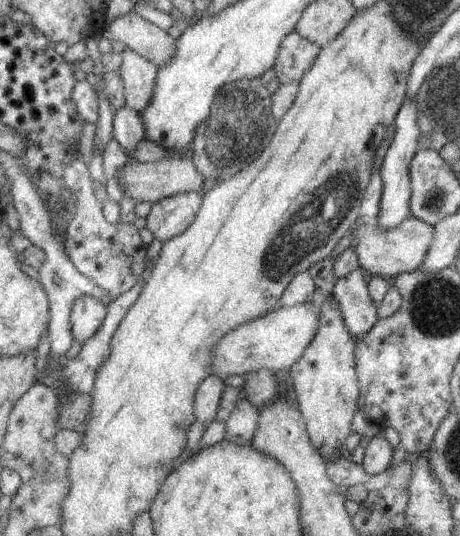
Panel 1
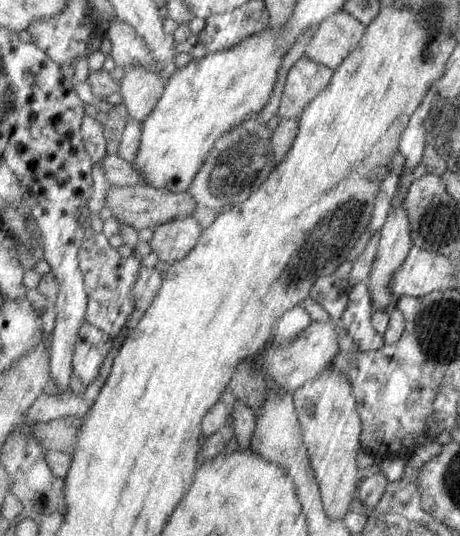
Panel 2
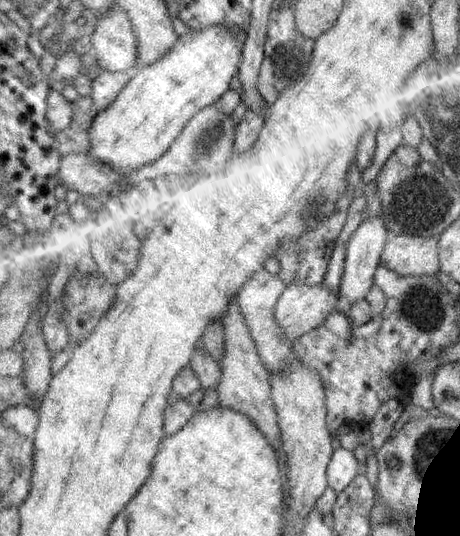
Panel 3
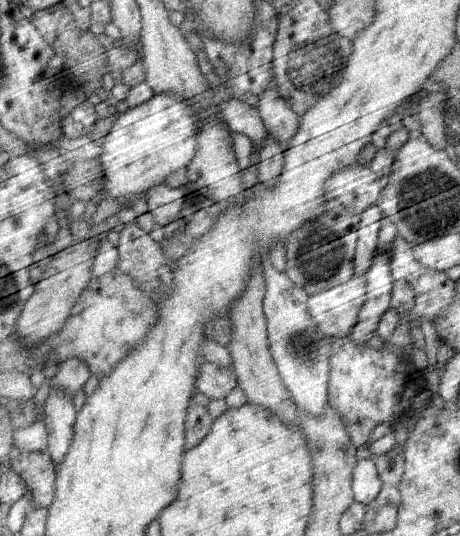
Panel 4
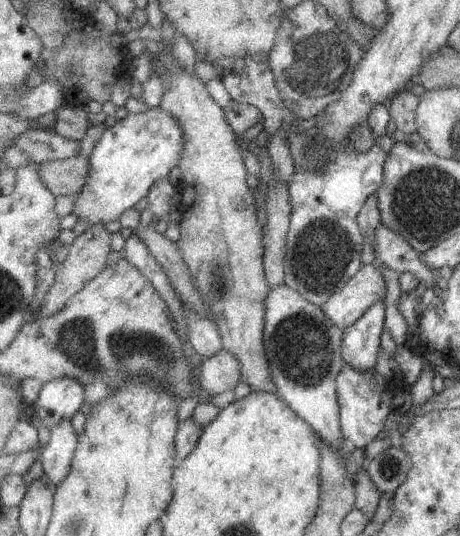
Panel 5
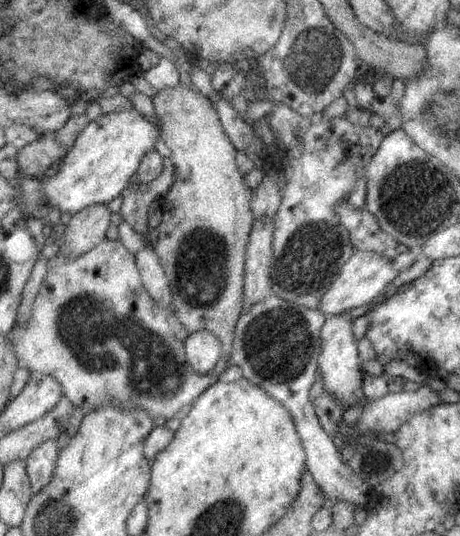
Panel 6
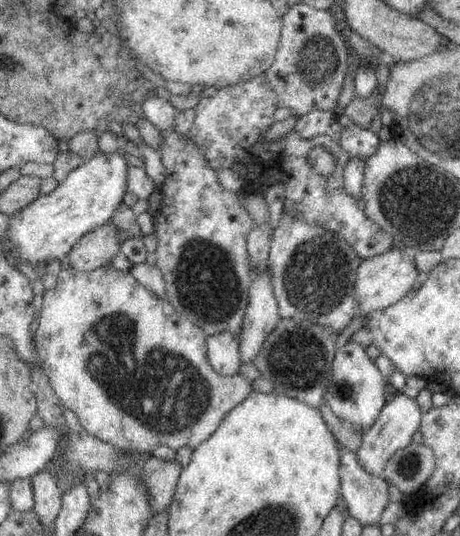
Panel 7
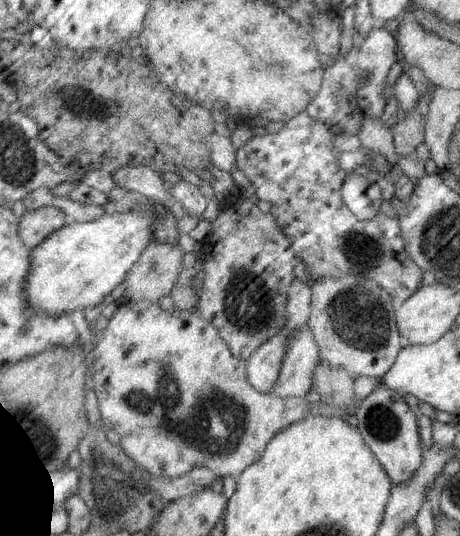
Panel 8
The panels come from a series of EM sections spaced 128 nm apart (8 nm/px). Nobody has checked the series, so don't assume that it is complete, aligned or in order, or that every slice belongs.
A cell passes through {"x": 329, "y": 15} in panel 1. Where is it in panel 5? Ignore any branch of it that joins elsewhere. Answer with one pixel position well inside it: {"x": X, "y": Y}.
{"x": 368, "y": 4}

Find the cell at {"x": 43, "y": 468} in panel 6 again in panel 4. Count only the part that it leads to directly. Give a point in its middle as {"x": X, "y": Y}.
{"x": 62, "y": 414}

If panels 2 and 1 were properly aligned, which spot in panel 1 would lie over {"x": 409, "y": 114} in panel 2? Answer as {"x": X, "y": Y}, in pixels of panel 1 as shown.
{"x": 406, "y": 88}

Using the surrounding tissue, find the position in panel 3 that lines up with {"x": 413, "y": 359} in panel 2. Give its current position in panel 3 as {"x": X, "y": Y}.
{"x": 385, "y": 336}

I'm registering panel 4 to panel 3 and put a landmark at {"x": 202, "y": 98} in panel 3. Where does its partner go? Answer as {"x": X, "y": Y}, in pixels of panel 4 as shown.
{"x": 220, "y": 107}

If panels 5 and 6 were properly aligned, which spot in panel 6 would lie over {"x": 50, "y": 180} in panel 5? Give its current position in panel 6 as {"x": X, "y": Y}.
{"x": 42, "y": 158}

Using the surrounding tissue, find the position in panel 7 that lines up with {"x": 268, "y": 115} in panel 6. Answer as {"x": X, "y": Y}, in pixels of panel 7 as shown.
{"x": 262, "y": 125}

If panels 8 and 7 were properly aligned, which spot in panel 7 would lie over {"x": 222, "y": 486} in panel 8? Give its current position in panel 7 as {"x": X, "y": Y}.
{"x": 178, "y": 463}

